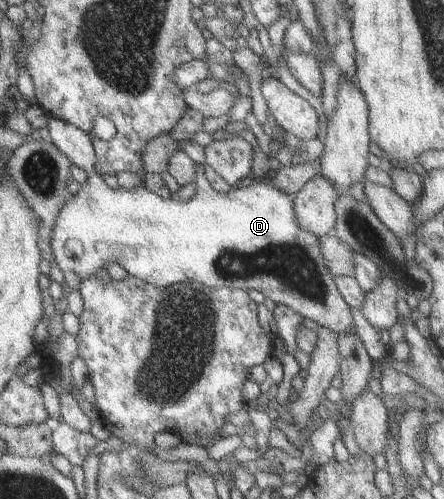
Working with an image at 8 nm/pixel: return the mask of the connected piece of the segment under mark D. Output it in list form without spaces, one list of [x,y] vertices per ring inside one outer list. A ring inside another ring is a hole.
[[[48,117],[46,129],[48,138],[45,141],[50,141],[72,164],[84,166],[89,177],[74,197],[68,197],[62,203],[50,229],[49,247],[68,289],[77,289],[80,281],[95,276],[98,269],[116,261],[126,274],[159,289],[170,283],[195,283],[207,287],[255,291],[264,299],[284,305],[300,315],[300,318],[312,320],[332,332],[355,333],[349,306],[336,290],[335,277],[324,266],[318,237],[300,229],[294,217],[292,198],[282,189],[270,185],[267,179],[254,178],[246,187],[233,186],[226,193],[217,193],[205,179],[204,165],[194,163],[196,189],[194,195],[186,201],[175,196],[162,199],[142,185],[132,189],[119,186],[110,189],[91,165],[95,159],[88,133],[51,117]]]

